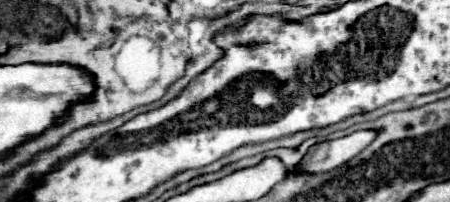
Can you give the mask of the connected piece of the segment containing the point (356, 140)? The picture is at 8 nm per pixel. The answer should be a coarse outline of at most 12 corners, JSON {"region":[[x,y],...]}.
{"region":[[376,131],[310,147],[298,171],[328,173],[356,157]]}

